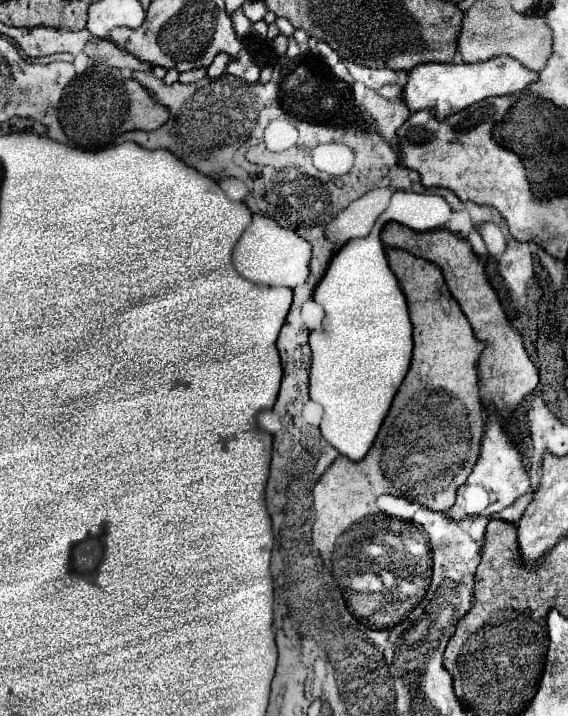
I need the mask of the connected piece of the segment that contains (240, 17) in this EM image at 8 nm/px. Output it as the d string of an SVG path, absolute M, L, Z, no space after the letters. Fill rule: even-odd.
M237 9L231 13L231 21L233 21L233 29L239 37L245 37L251 31L251 21L245 17L243 9Z

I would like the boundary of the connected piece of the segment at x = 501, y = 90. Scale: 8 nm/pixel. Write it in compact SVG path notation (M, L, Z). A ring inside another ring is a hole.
M501 55L493 57L481 63L427 63L417 65L413 71L409 71L409 81L405 85L405 103L411 111L421 109L433 109L437 119L445 119L453 113L459 113L467 109L473 103L479 103L487 97L501 97L501 95L513 95L521 93L529 83L537 81L539 75L525 65L521 65L517 59Z

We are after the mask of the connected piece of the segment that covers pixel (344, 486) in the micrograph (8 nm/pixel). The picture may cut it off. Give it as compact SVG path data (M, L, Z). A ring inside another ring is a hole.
M393 247L387 249L387 259L409 303L409 313L413 321L413 341L415 341L413 361L391 405L391 411L365 459L353 463L339 455L329 467L329 471L325 471L317 481L317 485L313 487L313 509L315 509L313 545L317 547L323 559L329 559L329 551L335 549L337 539L349 529L349 525L355 525L367 515L377 513L375 499L383 493L411 497L419 505L433 511L449 509L455 503L457 489L465 483L467 475L477 463L479 445L485 429L483 403L479 397L477 371L475 371L477 355L483 351L483 343L475 339L473 329L467 317L463 315L459 303L451 297L443 281L441 269L421 257L415 257L403 249L393 249Z

